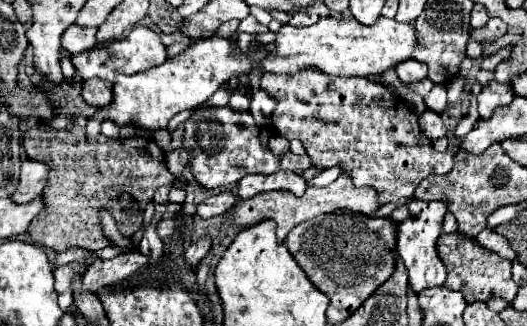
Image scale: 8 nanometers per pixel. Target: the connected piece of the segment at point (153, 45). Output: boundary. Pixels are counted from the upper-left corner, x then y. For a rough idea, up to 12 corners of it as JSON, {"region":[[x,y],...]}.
{"region":[[148,27],[72,57],[82,81],[114,81],[166,61]]}

